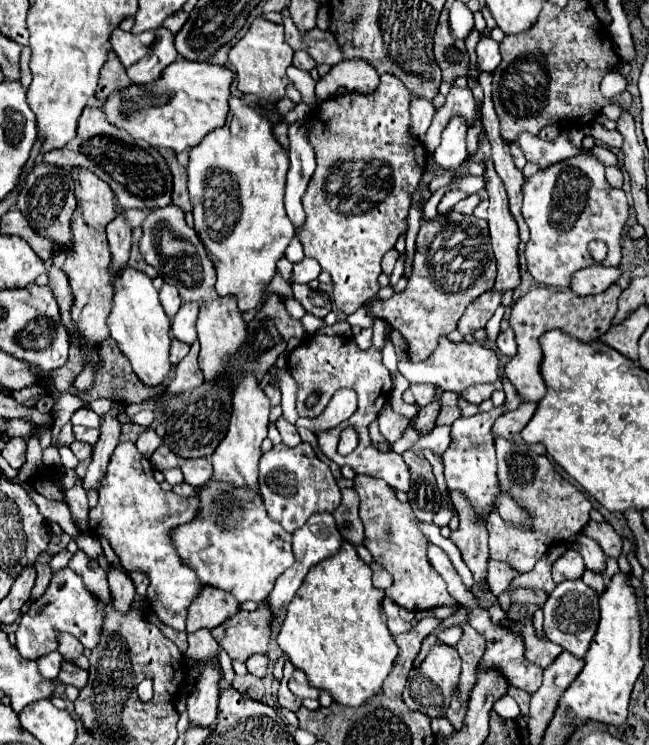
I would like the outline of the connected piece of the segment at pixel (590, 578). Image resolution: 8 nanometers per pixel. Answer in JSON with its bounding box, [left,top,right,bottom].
[583,570,605,594]

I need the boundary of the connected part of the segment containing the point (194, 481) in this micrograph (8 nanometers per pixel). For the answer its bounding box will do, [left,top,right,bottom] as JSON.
[181,458,213,488]

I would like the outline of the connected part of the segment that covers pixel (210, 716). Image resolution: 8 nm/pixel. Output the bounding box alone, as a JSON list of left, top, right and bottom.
[187,658,221,726]

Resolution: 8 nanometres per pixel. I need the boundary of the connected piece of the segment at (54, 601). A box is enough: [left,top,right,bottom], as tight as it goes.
[15,568,105,658]

